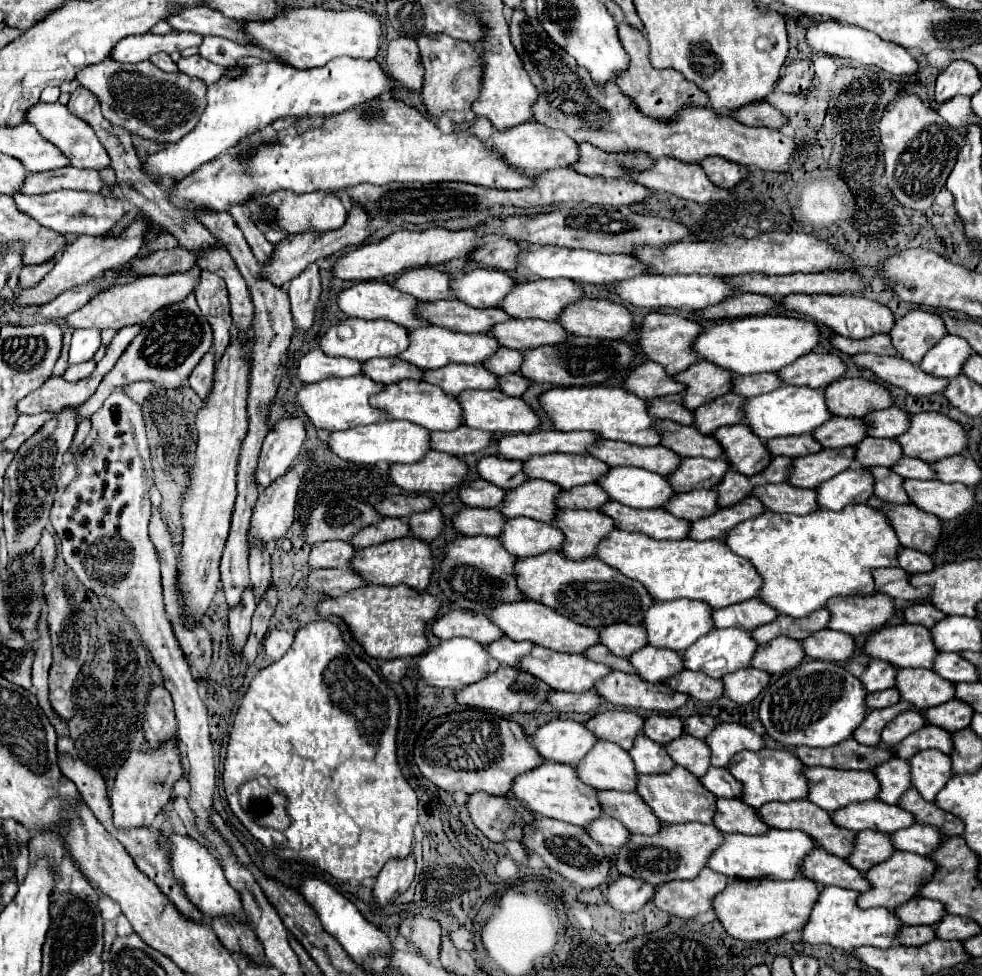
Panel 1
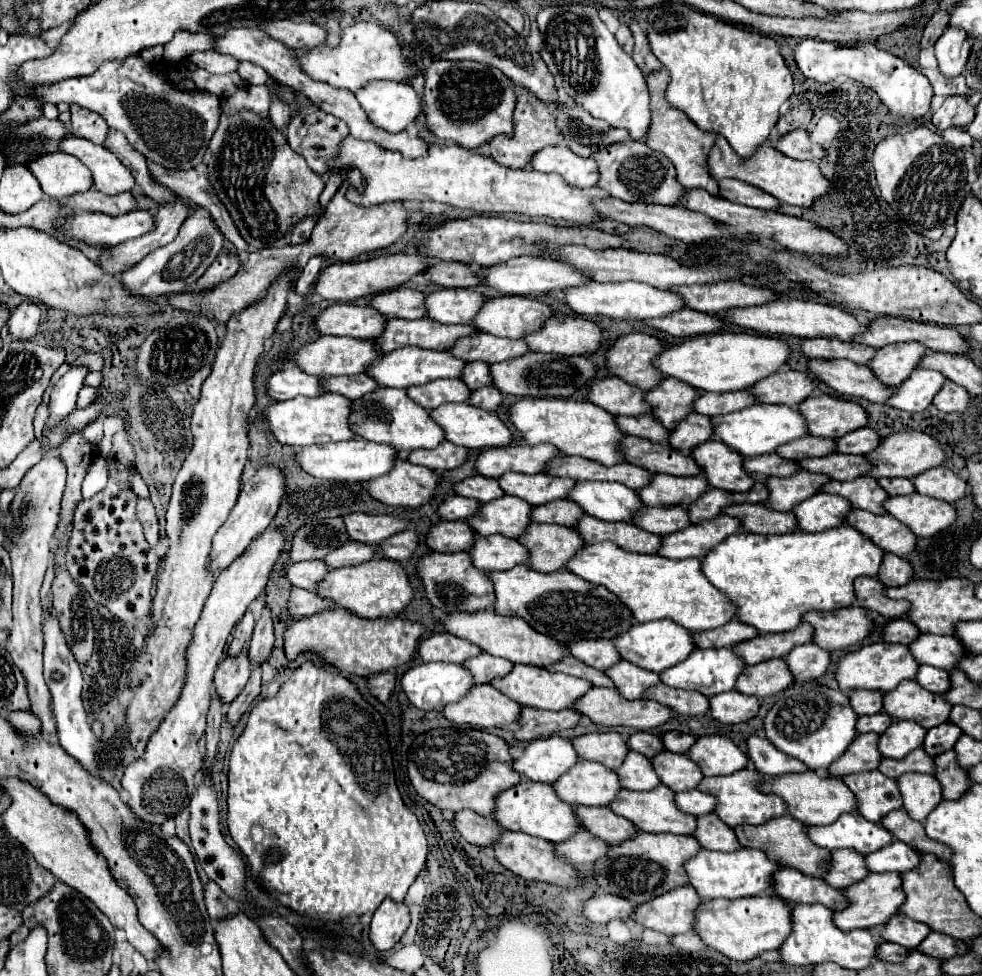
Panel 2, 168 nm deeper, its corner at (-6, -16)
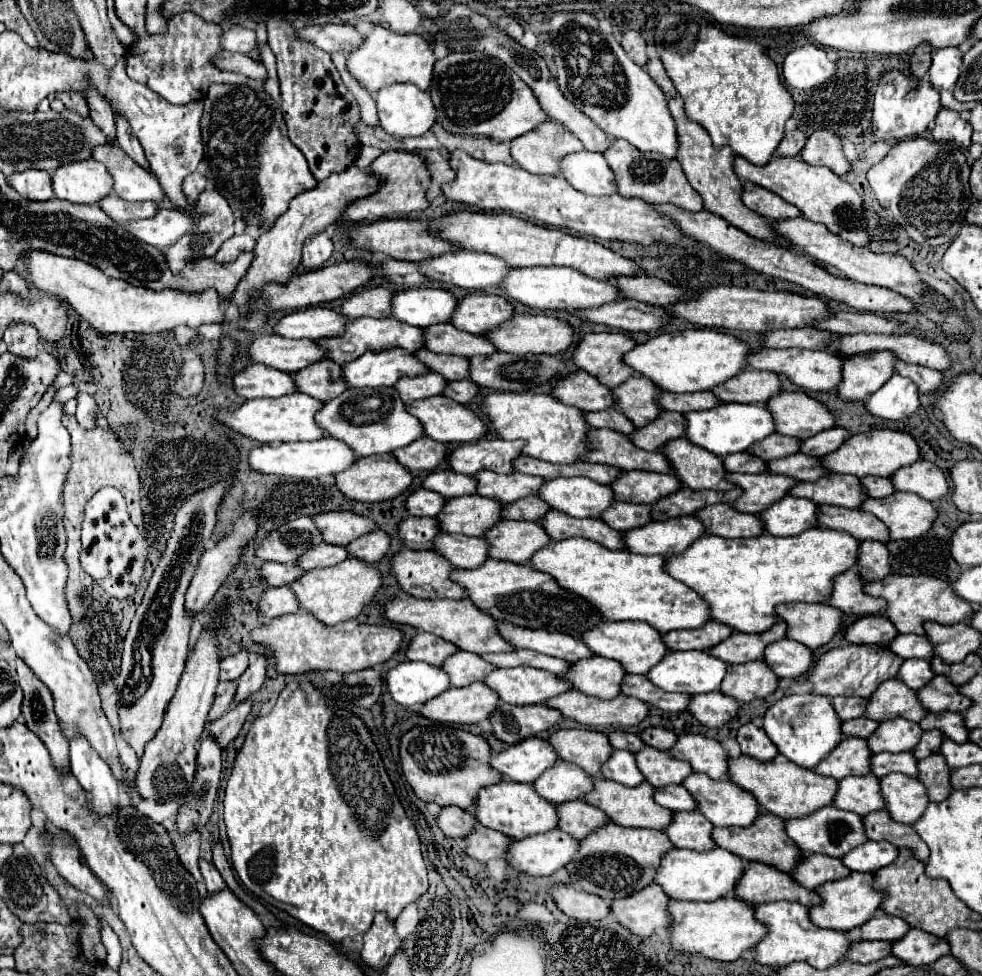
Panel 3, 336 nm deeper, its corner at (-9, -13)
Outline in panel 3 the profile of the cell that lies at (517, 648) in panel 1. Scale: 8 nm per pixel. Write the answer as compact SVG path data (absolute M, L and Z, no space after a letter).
M457 651L441 665L449 673L451 687L465 687L475 681L483 681L495 667L469 651Z

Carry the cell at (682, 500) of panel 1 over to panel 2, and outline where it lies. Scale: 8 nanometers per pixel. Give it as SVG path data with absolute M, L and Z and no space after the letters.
M684 506L644 508L638 512L638 516L632 522L640 528L646 528L652 534L658 534L658 536L674 534L692 524L690 516L688 516L688 508L684 508Z

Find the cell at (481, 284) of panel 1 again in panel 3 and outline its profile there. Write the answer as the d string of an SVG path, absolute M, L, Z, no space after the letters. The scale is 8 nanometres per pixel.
M405 289L393 293L391 317L413 327L427 327L433 323L449 321L455 305L457 297L445 289Z

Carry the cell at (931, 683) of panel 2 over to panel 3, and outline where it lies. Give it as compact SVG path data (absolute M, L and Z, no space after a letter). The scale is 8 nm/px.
M909 659L909 661L903 661L901 669L899 669L899 675L897 679L901 683L905 683L909 689L921 689L923 685L927 685L931 679L933 679L933 671L929 667L929 663L925 659Z

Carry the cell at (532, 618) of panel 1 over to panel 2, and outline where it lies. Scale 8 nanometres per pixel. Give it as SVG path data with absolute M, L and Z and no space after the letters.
M480 610L480 612L472 612L472 614L452 612L448 616L448 620L444 622L444 628L446 628L446 632L450 632L454 636L474 642L484 652L512 660L514 664L546 666L546 664L554 664L554 662L570 656L570 652L566 652L566 646L562 642L554 640L552 636L542 636L540 632L534 632L534 628L530 628L530 624L526 624L524 620L518 620L512 616L502 616L502 614L496 614L494 610Z

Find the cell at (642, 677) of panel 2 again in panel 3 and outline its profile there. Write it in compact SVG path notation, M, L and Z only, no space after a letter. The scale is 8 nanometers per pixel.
M587 657L571 663L569 673L561 673L559 677L567 681L575 691L581 691L589 697L613 699L621 693L619 687L625 671L617 661L603 657Z

